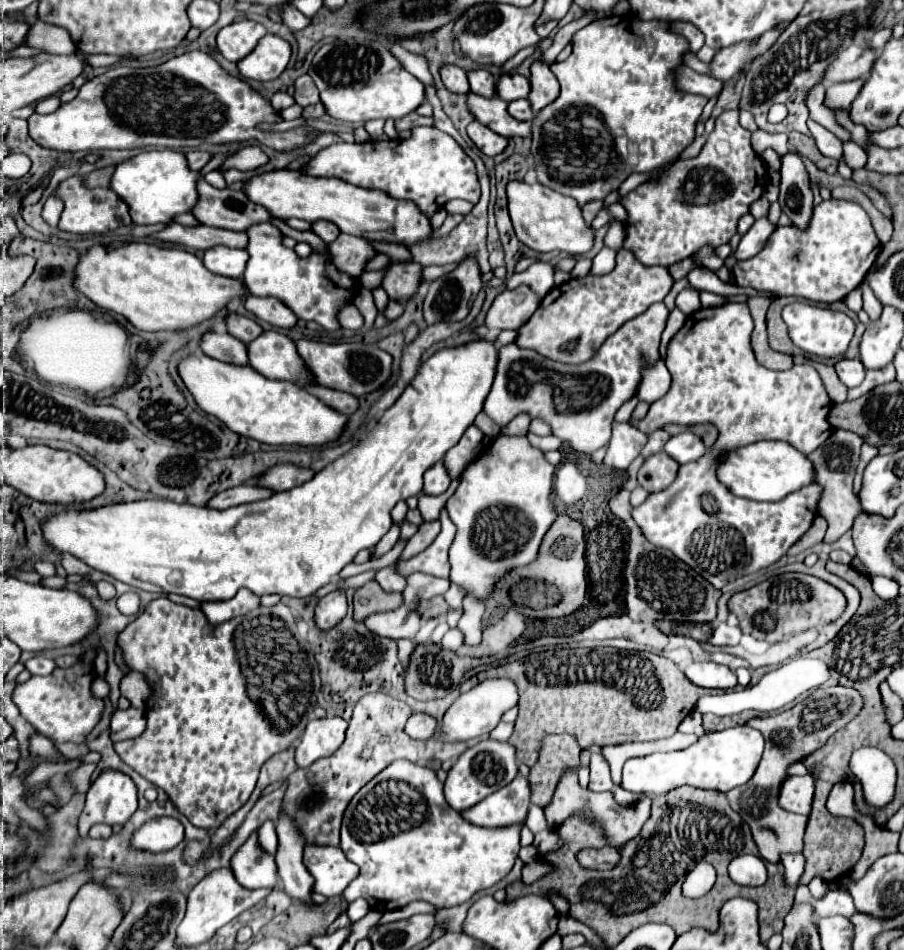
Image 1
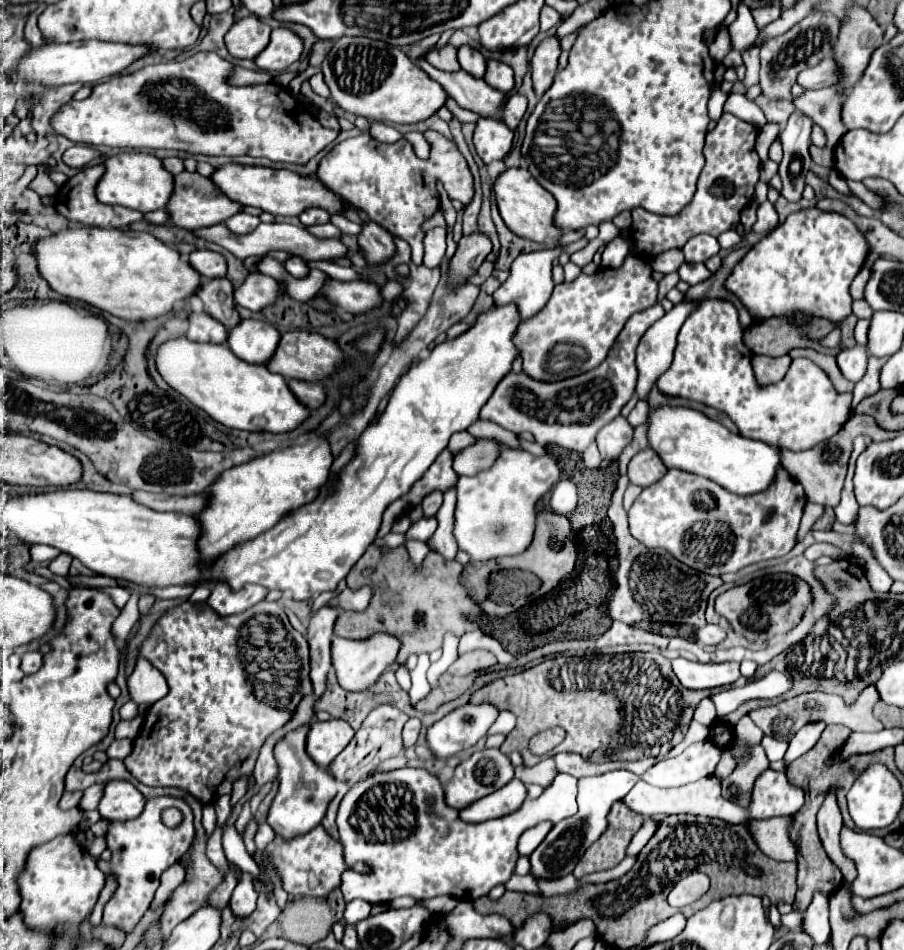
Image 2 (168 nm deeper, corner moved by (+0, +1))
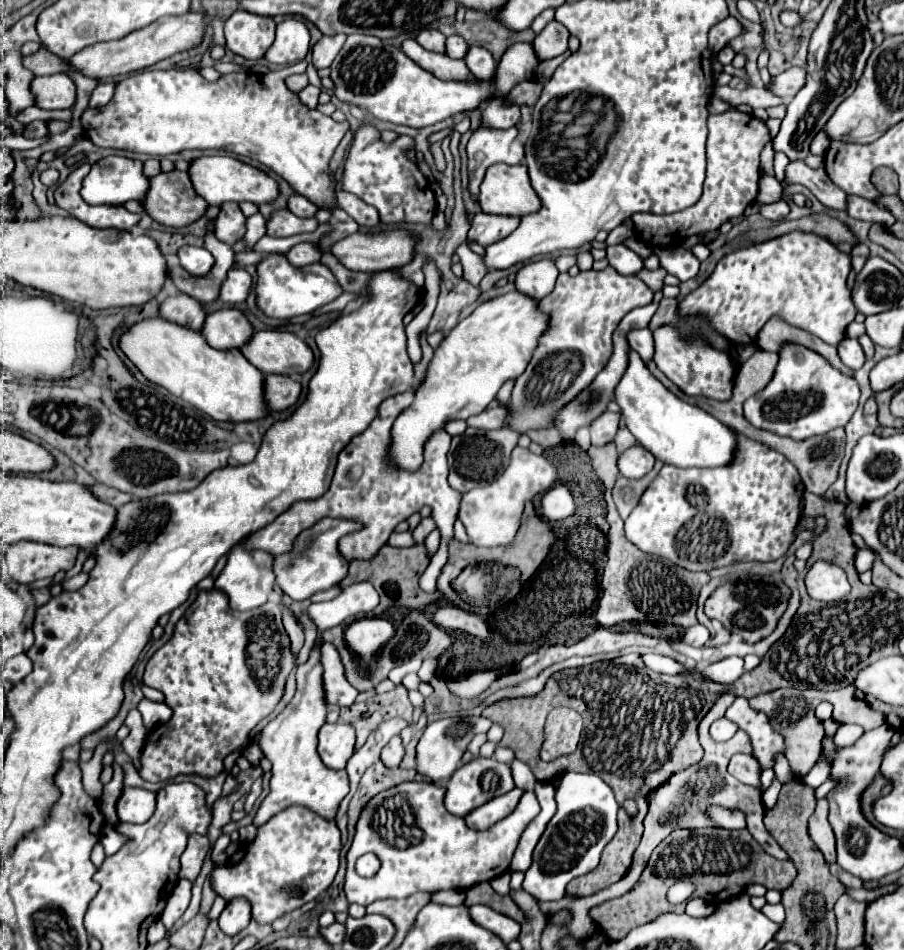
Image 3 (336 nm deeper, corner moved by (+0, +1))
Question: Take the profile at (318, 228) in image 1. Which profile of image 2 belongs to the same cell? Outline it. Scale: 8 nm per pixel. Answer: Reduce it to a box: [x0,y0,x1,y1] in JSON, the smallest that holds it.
[299,208,329,226]

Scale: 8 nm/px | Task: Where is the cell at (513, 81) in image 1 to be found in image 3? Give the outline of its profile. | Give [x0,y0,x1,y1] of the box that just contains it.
[465,46,497,80]

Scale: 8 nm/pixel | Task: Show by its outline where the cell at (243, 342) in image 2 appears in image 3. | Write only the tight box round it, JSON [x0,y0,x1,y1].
[201,308,255,350]

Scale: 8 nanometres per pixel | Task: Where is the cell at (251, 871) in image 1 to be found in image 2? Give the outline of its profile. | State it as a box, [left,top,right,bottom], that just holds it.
[229,874,257,918]

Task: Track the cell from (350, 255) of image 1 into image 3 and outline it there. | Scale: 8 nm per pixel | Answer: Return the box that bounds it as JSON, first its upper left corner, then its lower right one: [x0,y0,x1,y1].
[267,210,319,236]

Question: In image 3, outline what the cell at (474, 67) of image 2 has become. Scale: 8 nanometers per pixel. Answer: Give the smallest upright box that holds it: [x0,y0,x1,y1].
[447,36,469,60]

